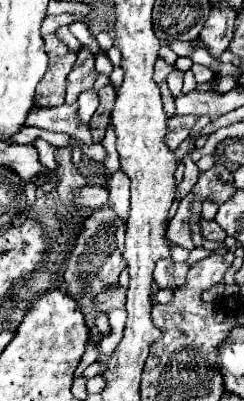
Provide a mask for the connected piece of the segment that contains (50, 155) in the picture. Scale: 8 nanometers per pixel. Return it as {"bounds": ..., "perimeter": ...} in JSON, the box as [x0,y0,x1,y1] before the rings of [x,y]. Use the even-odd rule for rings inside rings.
{"bounds":[32,138,57,171],"perimeter":[[[41,138],[35,140],[32,145],[36,151],[38,151],[39,159],[42,165],[44,165],[47,170],[53,171],[57,167],[54,155],[55,147]]]}

